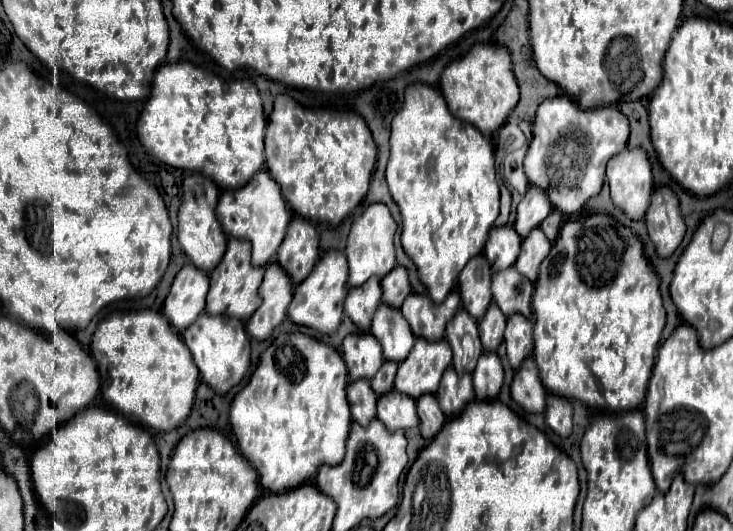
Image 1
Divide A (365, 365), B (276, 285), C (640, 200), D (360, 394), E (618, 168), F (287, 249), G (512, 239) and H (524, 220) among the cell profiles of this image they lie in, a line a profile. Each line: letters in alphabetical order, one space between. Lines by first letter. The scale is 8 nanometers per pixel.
A
B
C E
D
F
G
H

